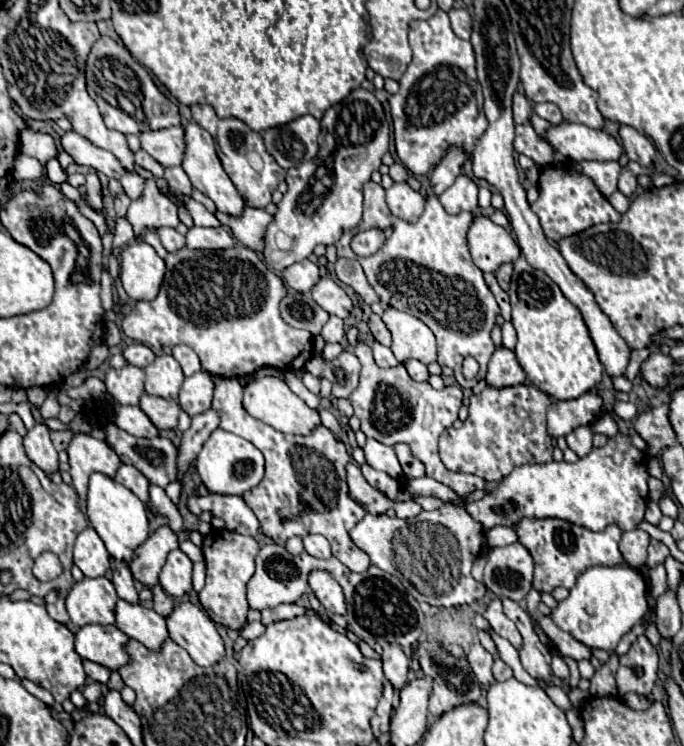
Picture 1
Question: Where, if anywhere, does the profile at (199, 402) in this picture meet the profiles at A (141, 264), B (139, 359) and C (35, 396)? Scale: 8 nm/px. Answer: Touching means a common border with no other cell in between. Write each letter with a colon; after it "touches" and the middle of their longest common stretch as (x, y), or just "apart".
A: apart
B: apart
C: apart

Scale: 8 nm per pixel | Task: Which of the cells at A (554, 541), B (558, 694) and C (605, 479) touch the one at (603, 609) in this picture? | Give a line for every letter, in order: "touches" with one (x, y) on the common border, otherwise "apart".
A: touches (593, 566)
B: apart
C: apart

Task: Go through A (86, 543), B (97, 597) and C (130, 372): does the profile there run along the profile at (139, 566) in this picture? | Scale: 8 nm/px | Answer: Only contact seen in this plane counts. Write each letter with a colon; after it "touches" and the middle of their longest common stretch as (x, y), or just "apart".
A: apart
B: apart
C: apart

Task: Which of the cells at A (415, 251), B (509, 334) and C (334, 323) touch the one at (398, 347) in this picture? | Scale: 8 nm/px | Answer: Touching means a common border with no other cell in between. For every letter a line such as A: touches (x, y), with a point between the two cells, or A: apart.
A: touches (421, 322)
B: apart
C: apart

